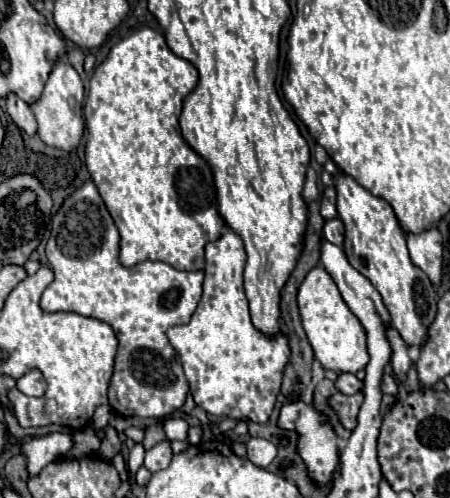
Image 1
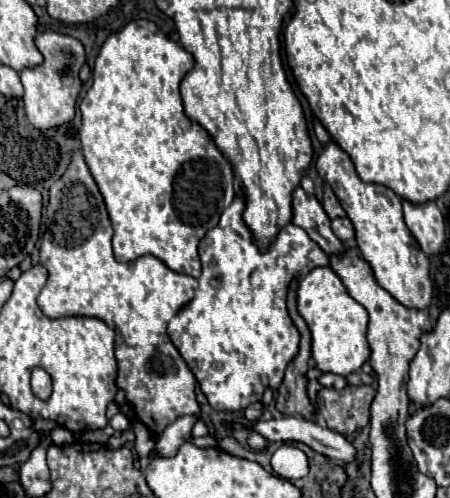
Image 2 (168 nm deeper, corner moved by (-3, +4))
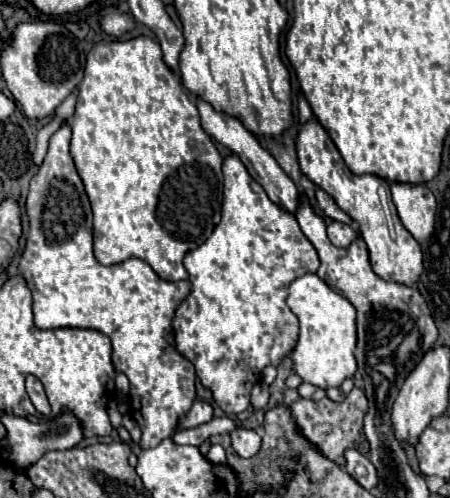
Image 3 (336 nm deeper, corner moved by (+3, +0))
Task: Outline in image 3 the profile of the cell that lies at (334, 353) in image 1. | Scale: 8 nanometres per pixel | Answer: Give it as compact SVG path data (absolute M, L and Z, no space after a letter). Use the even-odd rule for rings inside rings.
M305 274L291 284L287 306L299 318L297 344L289 354L295 374L303 382L319 388L339 388L345 378L353 378L357 370L357 362L353 356L357 344L353 304L333 292L317 274Z

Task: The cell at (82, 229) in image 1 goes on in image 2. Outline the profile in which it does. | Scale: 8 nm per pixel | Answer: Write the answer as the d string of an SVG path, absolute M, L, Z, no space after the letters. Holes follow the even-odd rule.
M75 152L73 154L73 162L71 166L67 168L67 172L63 174L61 180L57 180L53 186L51 186L51 198L49 198L49 204L47 204L47 230L43 234L43 242L41 242L41 264L49 270L49 278L47 278L47 284L45 288L41 290L37 302L41 306L41 310L45 312L45 316L49 318L61 318L61 316L93 316L93 318L101 318L105 324L109 324L113 330L115 330L115 356L117 356L117 364L119 364L119 372L117 372L117 388L121 388L125 392L125 398L127 402L131 404L131 408L135 410L137 418L149 428L151 434L161 434L169 424L173 424L179 416L199 416L201 414L201 408L195 400L195 376L193 372L189 370L187 362L181 358L181 354L177 352L177 348L171 344L169 336L167 336L167 324L169 320L183 308L191 302L191 298L195 296L197 292L197 278L189 276L189 274L179 274L179 272L173 272L167 264L163 264L159 258L155 256L141 256L137 260L131 260L131 262L117 262L115 256L113 256L113 246L111 246L111 238L113 238L113 226L111 226L111 220L109 220L109 214L107 214L107 208L105 208L105 202L103 202L103 196L81 156L81 152Z

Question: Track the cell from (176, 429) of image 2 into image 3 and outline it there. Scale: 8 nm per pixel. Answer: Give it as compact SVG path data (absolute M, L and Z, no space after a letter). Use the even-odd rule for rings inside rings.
M197 400L193 404L193 408L189 410L189 414L181 418L179 428L193 428L193 426L205 424L209 420L213 420L213 406L207 404L207 402L203 402L203 400Z

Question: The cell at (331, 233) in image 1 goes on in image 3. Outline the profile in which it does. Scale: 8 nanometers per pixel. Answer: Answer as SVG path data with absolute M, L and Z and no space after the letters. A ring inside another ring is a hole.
M331 222L331 224L327 226L327 236L329 236L329 240L331 240L335 246L347 248L347 246L357 238L357 232L355 232L351 226L347 226L347 224Z

